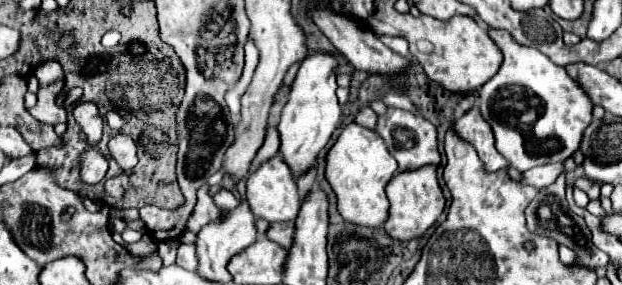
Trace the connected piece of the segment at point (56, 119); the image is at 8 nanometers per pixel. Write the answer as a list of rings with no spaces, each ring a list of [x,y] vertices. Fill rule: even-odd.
[[[53,81],[37,91],[37,105],[31,109],[33,117],[43,123],[63,123],[65,121],[65,107],[59,105],[55,99],[63,89],[63,81]]]

